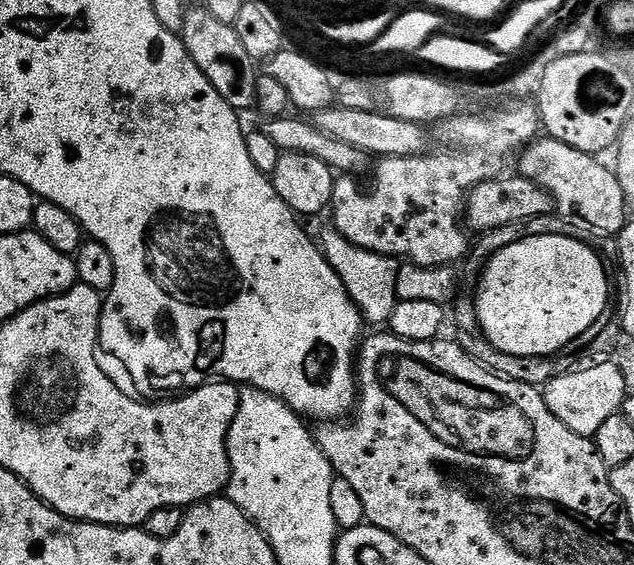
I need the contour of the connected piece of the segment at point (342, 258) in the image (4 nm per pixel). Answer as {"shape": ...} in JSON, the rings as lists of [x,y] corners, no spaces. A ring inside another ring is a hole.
{"shape":[[[330,229],[323,239],[320,239],[320,250],[332,265],[332,269],[340,277],[344,289],[358,306],[367,324],[389,324],[392,309],[400,301],[397,295],[397,275],[400,268],[399,260],[380,253],[372,253],[368,249],[360,249],[352,245],[352,241],[345,239],[338,231]]]}

